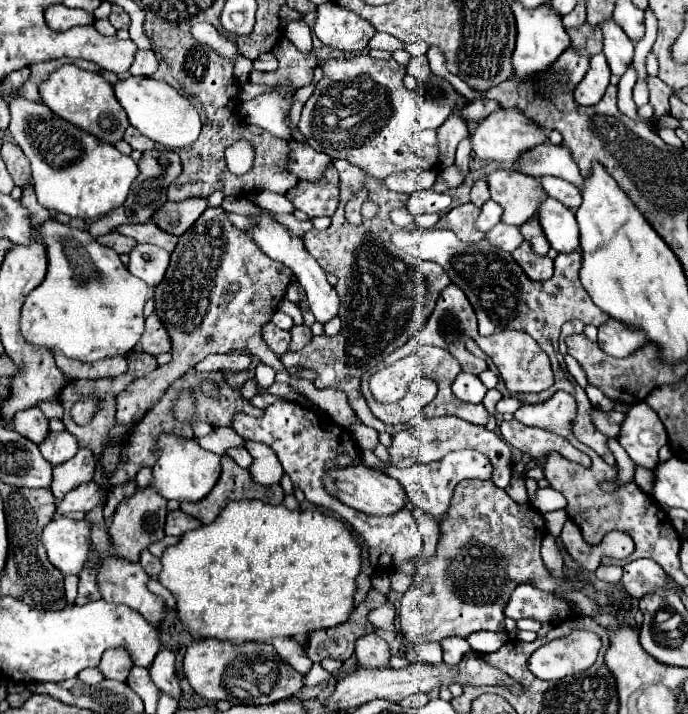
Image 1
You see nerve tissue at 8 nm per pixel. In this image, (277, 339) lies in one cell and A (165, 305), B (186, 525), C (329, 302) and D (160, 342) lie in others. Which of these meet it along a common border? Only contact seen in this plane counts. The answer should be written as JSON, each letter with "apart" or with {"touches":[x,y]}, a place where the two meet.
{"A":{"touches":[265,342]},"B":"apart","C":"apart","D":"apart"}

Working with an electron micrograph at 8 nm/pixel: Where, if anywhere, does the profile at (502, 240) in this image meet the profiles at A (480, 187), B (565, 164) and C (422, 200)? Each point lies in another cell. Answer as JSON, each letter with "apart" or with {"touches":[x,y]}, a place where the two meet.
{"A":"apart","B":"apart","C":"apart"}

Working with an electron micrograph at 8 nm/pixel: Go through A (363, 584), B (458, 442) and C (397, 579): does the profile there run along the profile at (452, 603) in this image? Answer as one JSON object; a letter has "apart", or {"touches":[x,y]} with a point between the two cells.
{"A":"apart","B":{"touches":[495,484]},"C":{"touches":[410,585]}}

